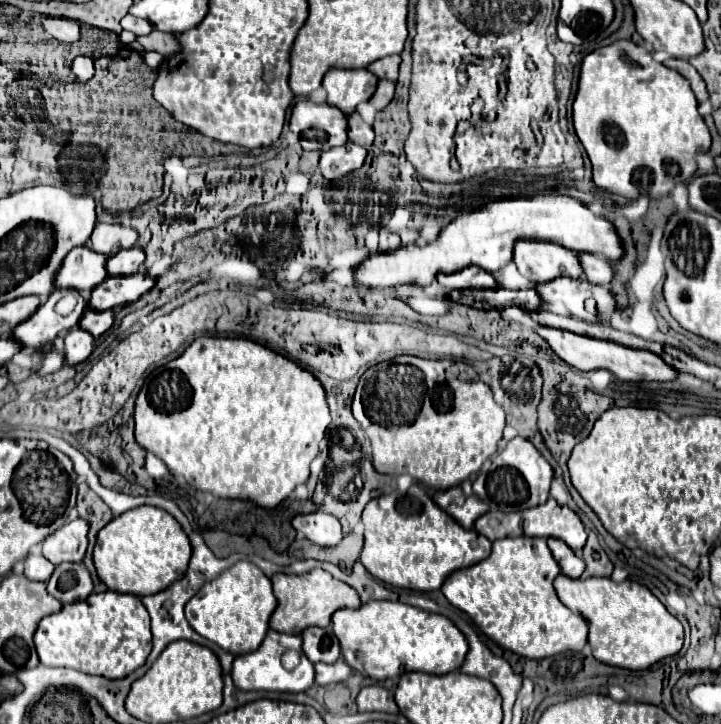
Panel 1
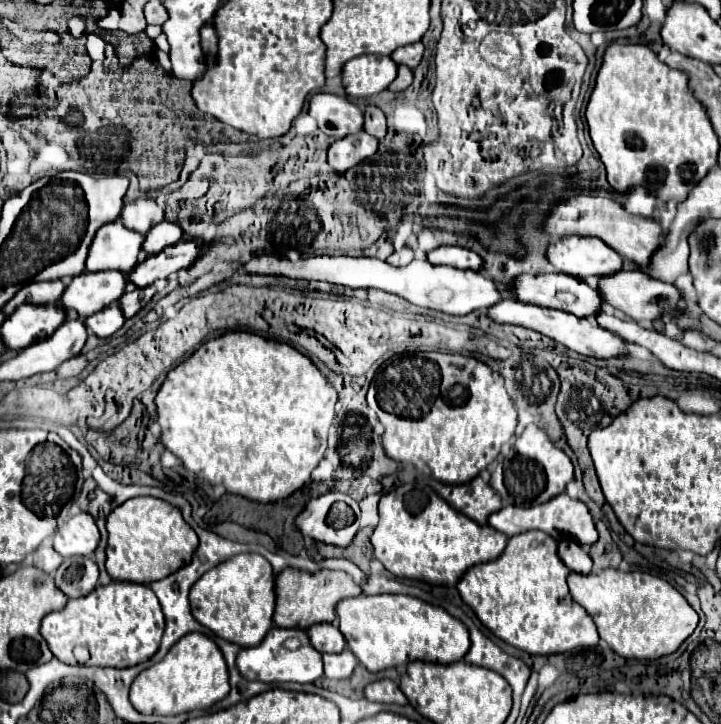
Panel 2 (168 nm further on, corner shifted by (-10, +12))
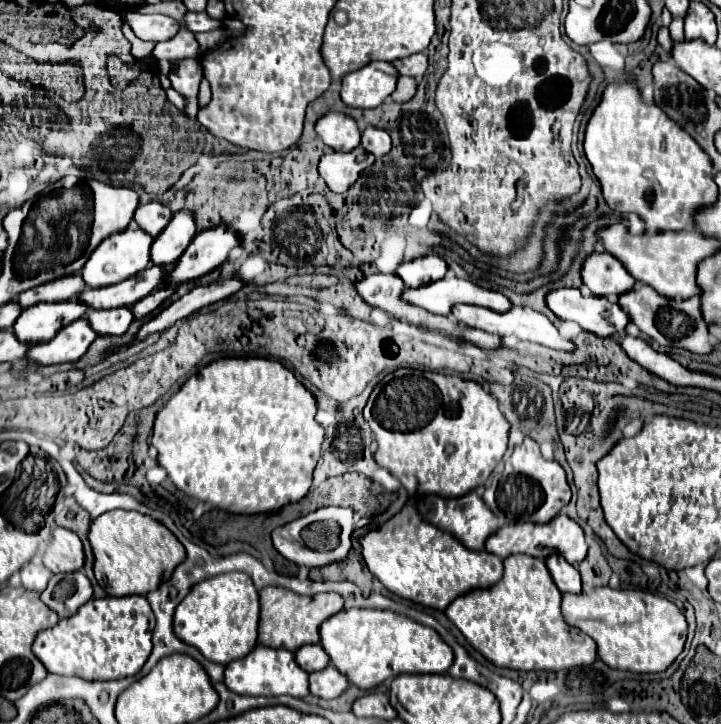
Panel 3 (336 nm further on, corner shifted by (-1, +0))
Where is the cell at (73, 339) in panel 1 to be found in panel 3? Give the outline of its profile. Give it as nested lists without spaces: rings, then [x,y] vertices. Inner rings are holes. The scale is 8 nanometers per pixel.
[[[113,308],[105,312],[91,312],[87,320],[99,336],[123,336],[133,322],[133,314],[129,308]]]

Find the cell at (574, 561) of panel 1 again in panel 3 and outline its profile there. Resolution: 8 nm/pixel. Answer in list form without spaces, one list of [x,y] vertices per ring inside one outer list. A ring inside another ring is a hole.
[[[549,556],[545,558],[545,564],[561,592],[581,592],[581,576],[573,564],[569,564],[563,556]]]

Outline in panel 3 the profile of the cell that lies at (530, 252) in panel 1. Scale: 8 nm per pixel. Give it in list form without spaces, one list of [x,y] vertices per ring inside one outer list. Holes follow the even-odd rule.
[[[593,252],[581,264],[581,282],[583,286],[595,294],[615,300],[621,292],[633,288],[633,276],[607,252]]]

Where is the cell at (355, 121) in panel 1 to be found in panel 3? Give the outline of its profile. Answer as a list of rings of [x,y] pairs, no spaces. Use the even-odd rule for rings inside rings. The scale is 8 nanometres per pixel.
[[[369,126],[361,132],[361,146],[375,154],[375,156],[383,156],[389,152],[391,148],[391,138],[389,138],[389,133],[381,128],[375,128],[375,126]]]

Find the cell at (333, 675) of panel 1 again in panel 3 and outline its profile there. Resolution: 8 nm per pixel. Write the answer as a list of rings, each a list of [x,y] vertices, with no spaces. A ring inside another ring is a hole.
[[[329,664],[327,668],[323,668],[319,672],[309,674],[309,684],[311,684],[311,694],[325,698],[325,700],[337,698],[349,686],[347,678],[333,664]]]

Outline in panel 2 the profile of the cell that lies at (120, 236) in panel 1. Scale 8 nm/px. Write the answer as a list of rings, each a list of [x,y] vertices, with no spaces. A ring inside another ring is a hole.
[[[140,198],[136,202],[128,202],[122,210],[122,222],[126,228],[148,234],[152,226],[164,220],[164,206],[152,198]]]

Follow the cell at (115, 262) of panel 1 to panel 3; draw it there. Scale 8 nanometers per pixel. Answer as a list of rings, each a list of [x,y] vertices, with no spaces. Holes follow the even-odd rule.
[[[187,210],[175,212],[171,222],[167,224],[165,232],[153,240],[153,246],[149,250],[151,264],[169,268],[173,262],[177,262],[177,256],[191,244],[195,238],[195,224],[193,216]]]

